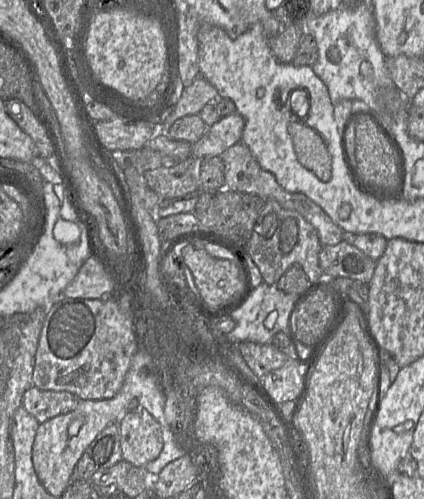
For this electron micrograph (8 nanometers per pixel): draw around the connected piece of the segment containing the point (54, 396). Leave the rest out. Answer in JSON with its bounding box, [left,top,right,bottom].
[22,386,81,424]

